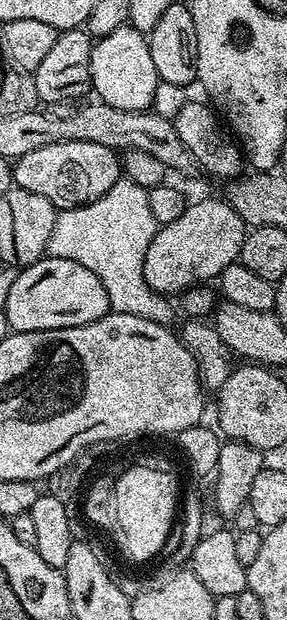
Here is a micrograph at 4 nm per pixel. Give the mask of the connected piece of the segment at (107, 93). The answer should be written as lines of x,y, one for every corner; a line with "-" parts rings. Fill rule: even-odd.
124,25
119,27
119,31
111,31
111,35
96,38
89,66
92,92
104,104
110,104
120,111
141,113
152,106
159,84
155,63
151,59
148,36
140,33
132,25

